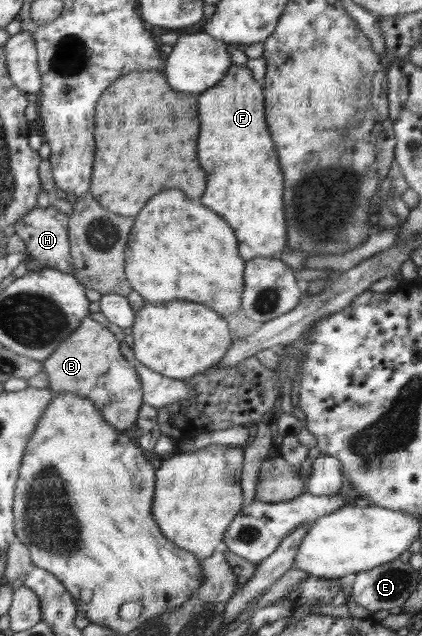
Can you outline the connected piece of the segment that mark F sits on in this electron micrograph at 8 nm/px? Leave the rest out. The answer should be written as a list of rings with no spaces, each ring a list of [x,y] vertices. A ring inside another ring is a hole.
[[[238,64],[231,67],[228,75],[221,80],[215,87],[203,91],[199,94],[201,108],[201,164],[205,164],[205,172],[209,172],[209,178],[233,178],[233,180],[209,180],[209,192],[205,192],[205,196],[201,196],[203,204],[209,204],[209,208],[217,208],[217,212],[221,212],[221,216],[225,216],[225,220],[229,220],[229,224],[233,224],[235,236],[237,240],[241,240],[241,256],[245,256],[245,260],[254,260],[258,257],[275,258],[277,252],[281,252],[287,246],[287,220],[285,220],[285,210],[283,210],[283,172],[279,166],[279,156],[273,144],[273,138],[267,130],[267,122],[265,122],[265,104],[263,104],[263,88],[255,82],[252,72],[246,65]]]

